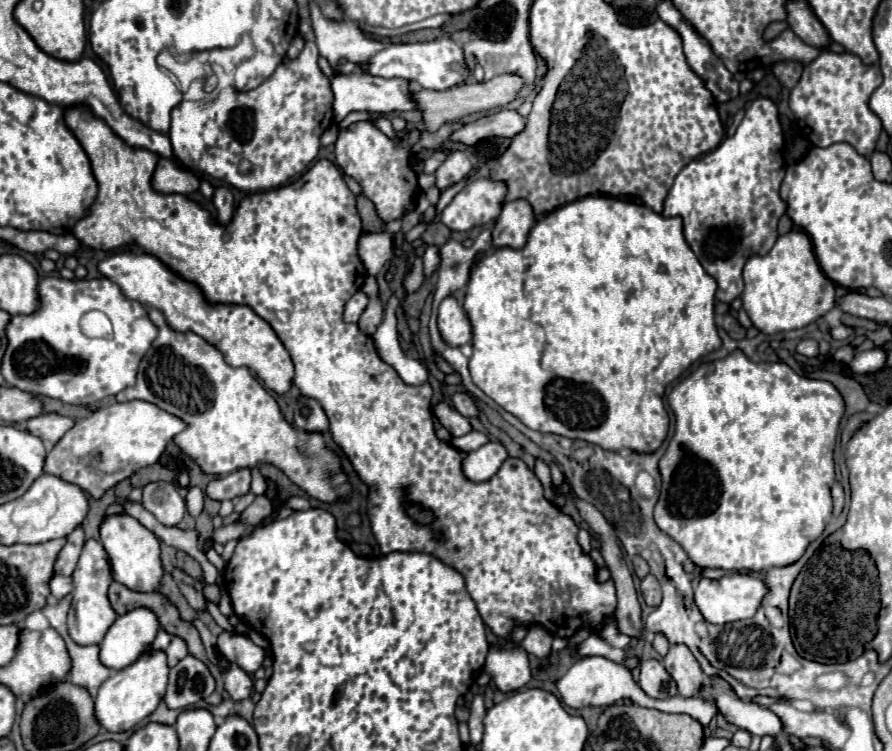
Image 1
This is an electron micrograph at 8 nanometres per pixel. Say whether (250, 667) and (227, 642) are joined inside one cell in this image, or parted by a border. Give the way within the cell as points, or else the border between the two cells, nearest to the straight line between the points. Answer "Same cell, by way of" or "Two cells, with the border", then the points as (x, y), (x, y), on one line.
Same cell, by way of (244, 647)

